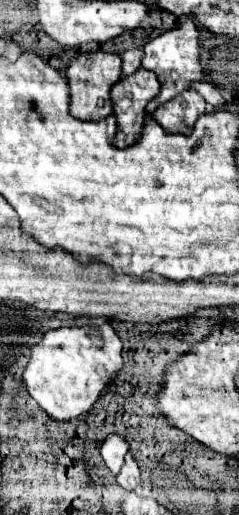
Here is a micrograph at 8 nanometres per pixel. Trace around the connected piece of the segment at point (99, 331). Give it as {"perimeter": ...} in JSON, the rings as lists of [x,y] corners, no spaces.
{"perimeter":[[[109,322],[100,326],[84,325],[50,330],[39,344],[37,344],[37,354],[35,354],[35,346],[32,347],[30,360],[23,372],[23,384],[27,392],[37,400],[37,404],[53,420],[71,420],[87,414],[97,402],[101,390],[123,368],[121,340]]]}

